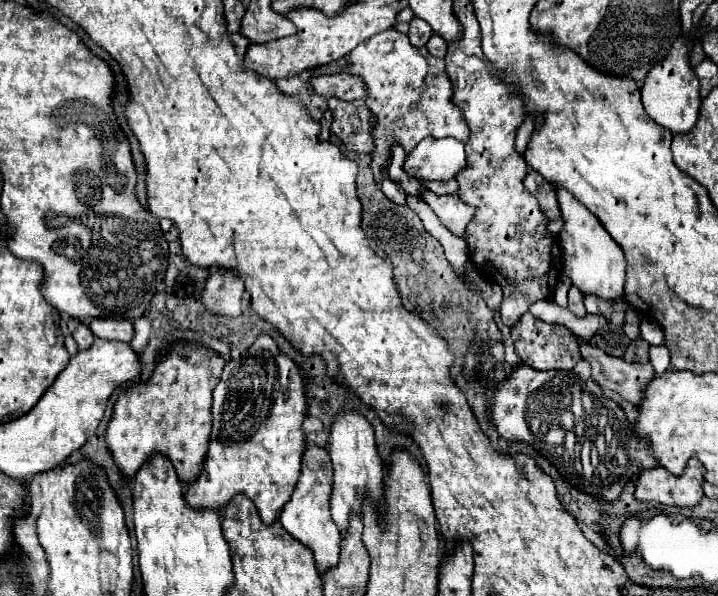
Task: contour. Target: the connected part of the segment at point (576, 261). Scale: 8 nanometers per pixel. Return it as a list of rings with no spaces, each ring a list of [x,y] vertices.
[[[556,188],[558,206],[562,212],[564,226],[558,234],[562,248],[562,274],[572,280],[582,294],[596,294],[604,300],[620,300],[624,294],[624,274],[626,274],[626,258],[622,248],[612,240],[612,236],[604,230],[600,220],[580,204],[566,188]]]

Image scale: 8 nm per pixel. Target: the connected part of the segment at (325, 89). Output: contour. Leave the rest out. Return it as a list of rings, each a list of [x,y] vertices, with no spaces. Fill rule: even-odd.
[[[330,74],[330,76],[310,76],[308,80],[310,84],[310,90],[322,98],[340,98],[340,100],[358,100],[358,98],[364,98],[364,84],[360,78],[356,76],[350,76],[350,74]]]

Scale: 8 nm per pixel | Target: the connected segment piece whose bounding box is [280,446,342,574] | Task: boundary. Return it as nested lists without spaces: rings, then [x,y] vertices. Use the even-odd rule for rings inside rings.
[[[308,446],[302,456],[302,474],[298,478],[298,484],[294,488],[292,498],[286,502],[286,506],[280,512],[280,524],[286,528],[286,532],[300,540],[302,546],[312,550],[314,562],[320,574],[332,570],[338,564],[340,554],[340,542],[342,534],[336,528],[334,520],[330,518],[330,494],[332,494],[332,462],[324,448]]]

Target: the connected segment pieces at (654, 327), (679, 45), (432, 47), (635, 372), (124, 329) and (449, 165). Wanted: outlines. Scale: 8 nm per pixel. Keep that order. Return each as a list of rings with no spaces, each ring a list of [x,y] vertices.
[[[642,320],[640,322],[640,334],[644,336],[644,340],[648,340],[648,344],[652,346],[660,346],[664,344],[664,332],[658,324],[652,324],[650,320]]]
[[[678,38],[674,42],[674,48],[672,48],[670,56],[666,56],[664,62],[656,64],[656,68],[652,68],[648,72],[648,78],[644,80],[644,84],[640,88],[640,92],[642,92],[642,104],[644,104],[646,114],[658,126],[668,128],[672,134],[690,132],[696,126],[700,104],[702,104],[696,74],[688,66],[688,48],[690,48],[690,42],[686,38]]]
[[[432,34],[432,38],[428,40],[426,48],[436,58],[444,58],[446,56],[446,40],[442,36],[438,36],[438,34]]]
[[[580,340],[580,356],[592,366],[592,380],[602,388],[618,392],[634,406],[640,402],[642,388],[656,376],[652,364],[632,364],[616,356],[608,356],[596,344],[584,344]]]
[[[90,320],[90,330],[94,336],[104,340],[122,340],[130,342],[134,328],[128,320]]]
[[[453,137],[422,140],[404,164],[404,170],[410,176],[440,182],[456,178],[462,168],[466,168],[466,158],[462,158],[462,142]]]

